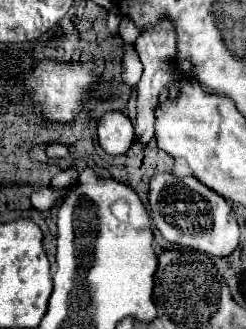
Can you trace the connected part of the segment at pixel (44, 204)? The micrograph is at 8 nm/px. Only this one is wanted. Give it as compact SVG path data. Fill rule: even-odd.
M43 186L43 188L35 190L35 192L29 196L29 200L31 200L33 208L37 208L37 210L49 210L49 208L55 206L55 202L57 202L59 198L63 198L67 192L69 192L69 188L65 188L65 190L53 190L51 186Z

